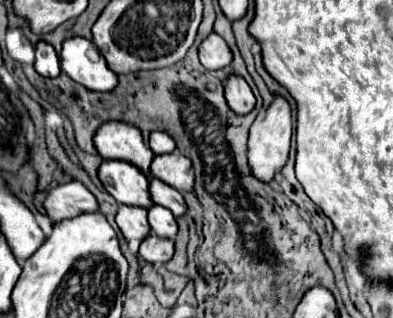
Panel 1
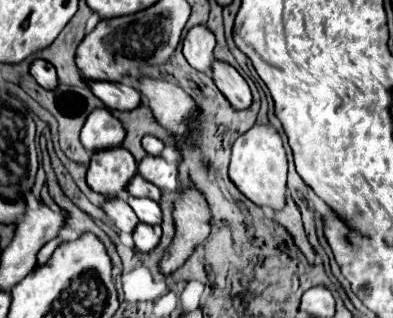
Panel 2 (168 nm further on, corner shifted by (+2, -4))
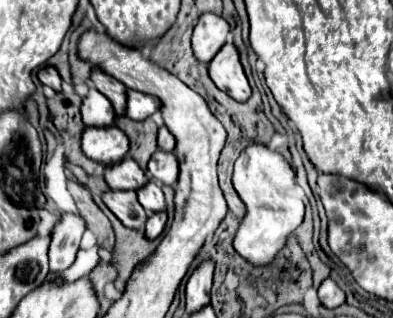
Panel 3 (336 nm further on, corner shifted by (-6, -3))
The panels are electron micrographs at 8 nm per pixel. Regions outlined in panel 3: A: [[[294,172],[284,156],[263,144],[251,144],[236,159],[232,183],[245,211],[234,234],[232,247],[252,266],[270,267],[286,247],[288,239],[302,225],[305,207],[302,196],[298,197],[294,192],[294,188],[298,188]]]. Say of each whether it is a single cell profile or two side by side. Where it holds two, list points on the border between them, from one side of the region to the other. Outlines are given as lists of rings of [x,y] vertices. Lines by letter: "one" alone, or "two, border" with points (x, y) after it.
A: one

